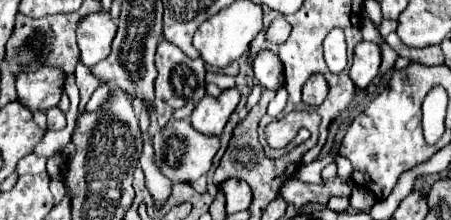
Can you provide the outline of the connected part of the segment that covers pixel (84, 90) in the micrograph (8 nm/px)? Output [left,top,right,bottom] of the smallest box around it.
[76,62,102,116]

